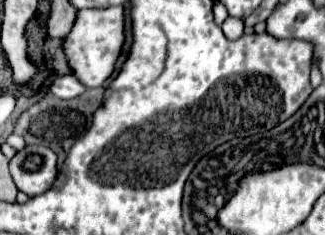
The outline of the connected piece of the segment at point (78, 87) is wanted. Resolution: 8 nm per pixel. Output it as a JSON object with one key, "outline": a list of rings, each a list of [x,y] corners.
{"outline":[[[63,75],[63,77],[57,77],[49,89],[55,97],[61,97],[61,99],[71,99],[71,97],[79,97],[85,87],[83,83],[79,83],[77,77],[73,75]]]}

